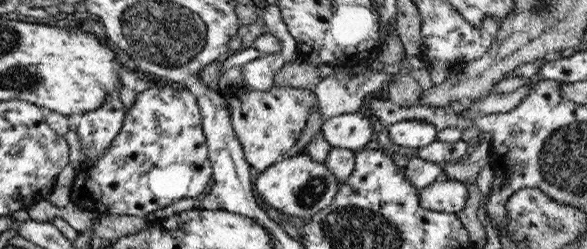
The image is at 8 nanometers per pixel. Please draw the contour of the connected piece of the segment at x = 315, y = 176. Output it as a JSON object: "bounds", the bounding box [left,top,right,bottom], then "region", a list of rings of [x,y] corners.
{"bounds":[256,150,339,219],"region":[[[304,150],[294,156],[287,157],[271,167],[264,169],[256,178],[256,192],[263,206],[272,207],[288,216],[299,216],[307,219],[320,210],[324,210],[333,201],[339,182],[324,162],[316,162]]]}

